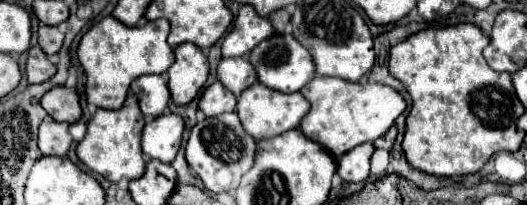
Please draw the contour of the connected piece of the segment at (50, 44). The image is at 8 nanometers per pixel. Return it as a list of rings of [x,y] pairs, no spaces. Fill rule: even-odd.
[[[41,26],[39,28],[39,46],[47,56],[53,56],[61,50],[63,44],[63,34],[59,32],[57,26]]]

